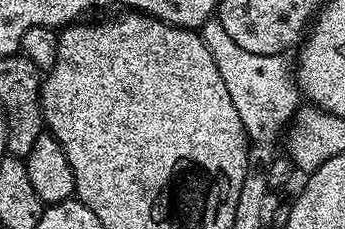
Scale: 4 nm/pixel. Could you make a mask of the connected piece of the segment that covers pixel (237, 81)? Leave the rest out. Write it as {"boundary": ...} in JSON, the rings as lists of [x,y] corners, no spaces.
{"boundary":[[[217,19],[203,23],[200,36],[208,51],[212,51],[212,59],[216,59],[216,67],[220,70],[220,79],[224,79],[228,95],[232,95],[232,104],[240,114],[240,123],[244,123],[251,162],[272,160],[274,148],[277,145],[279,148],[280,138],[300,104],[300,90],[292,76],[291,62],[289,65],[282,55],[252,55],[252,51],[244,51],[244,47],[238,46],[228,36],[228,31],[220,27]]]}

